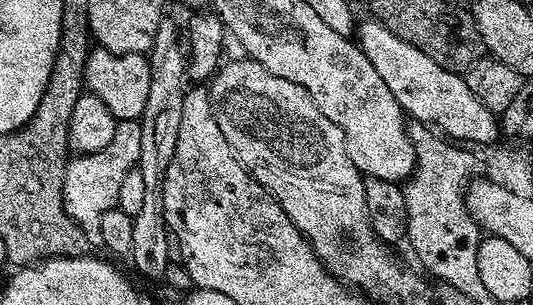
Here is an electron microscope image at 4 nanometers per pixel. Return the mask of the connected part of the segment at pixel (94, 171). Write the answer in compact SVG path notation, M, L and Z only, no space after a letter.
M123 120L117 123L115 136L99 152L77 154L65 163L63 176L63 204L67 216L83 228L83 236L87 236L90 247L101 246L102 233L99 222L103 220L103 212L116 207L119 200L119 187L123 185L123 176L134 169L139 160L139 140L142 139L138 120Z

